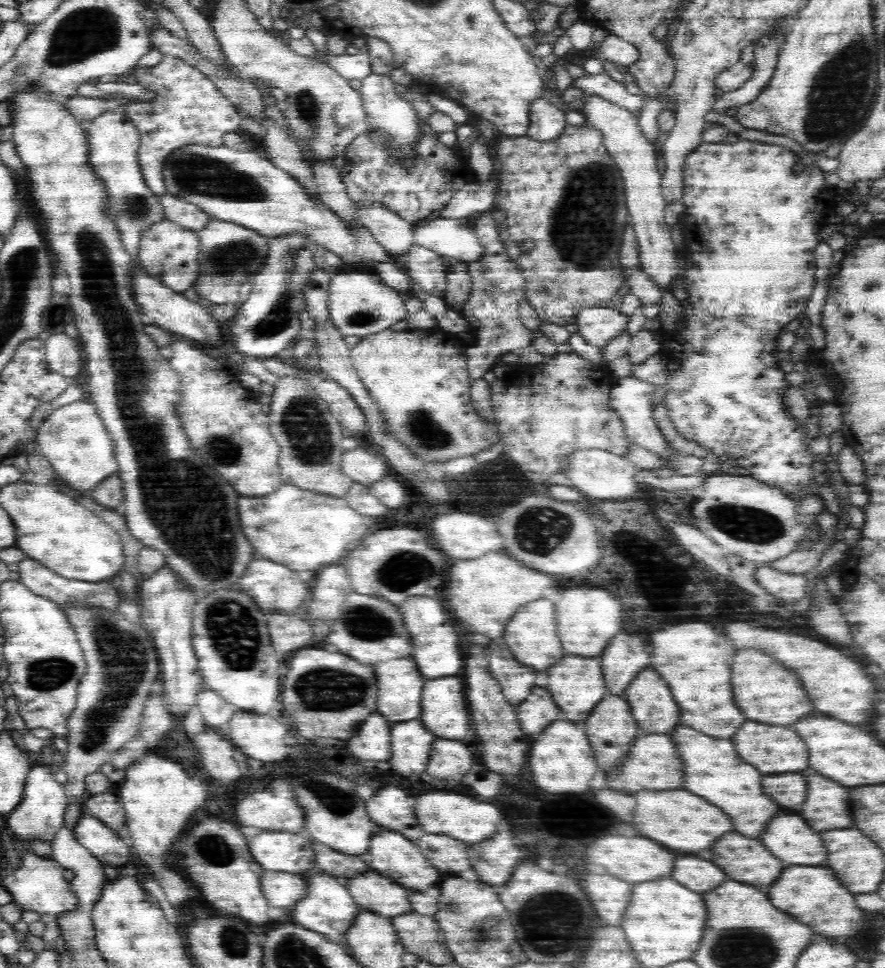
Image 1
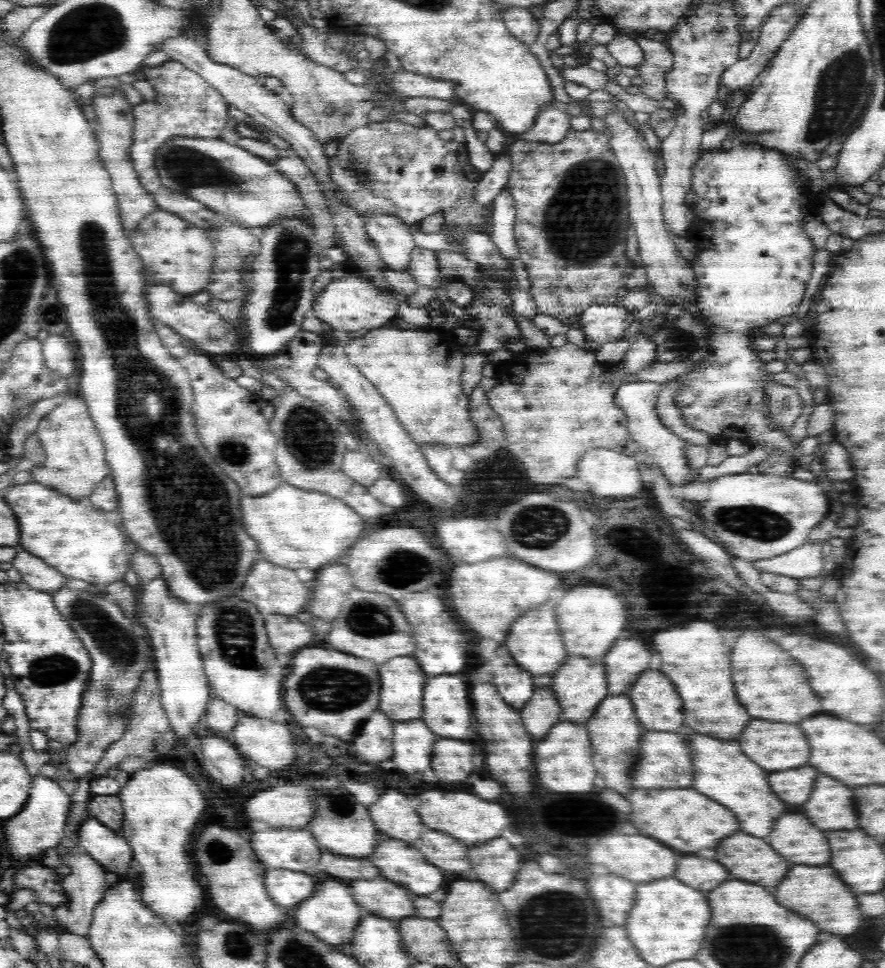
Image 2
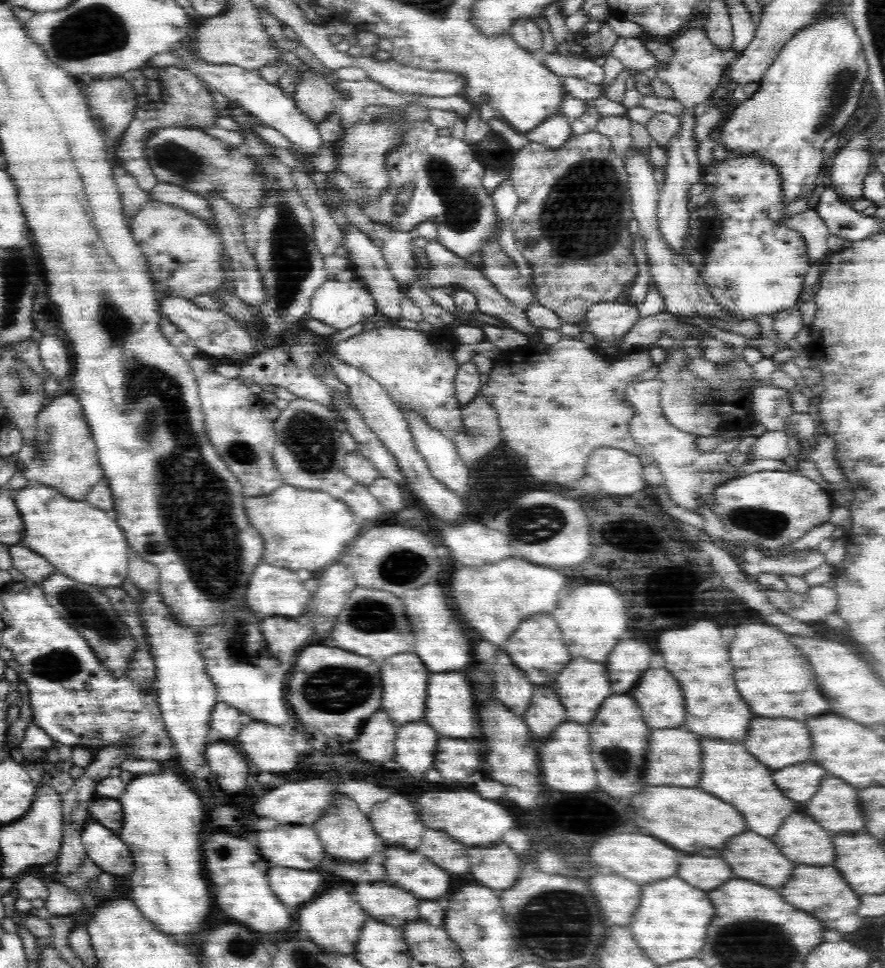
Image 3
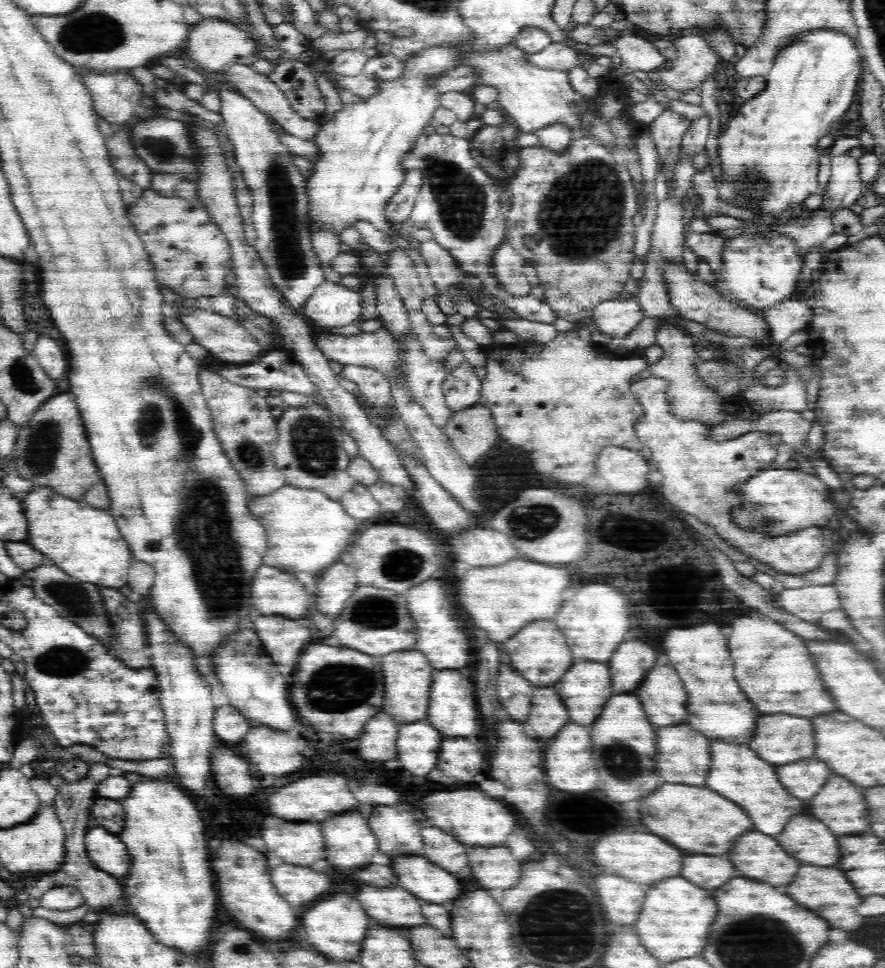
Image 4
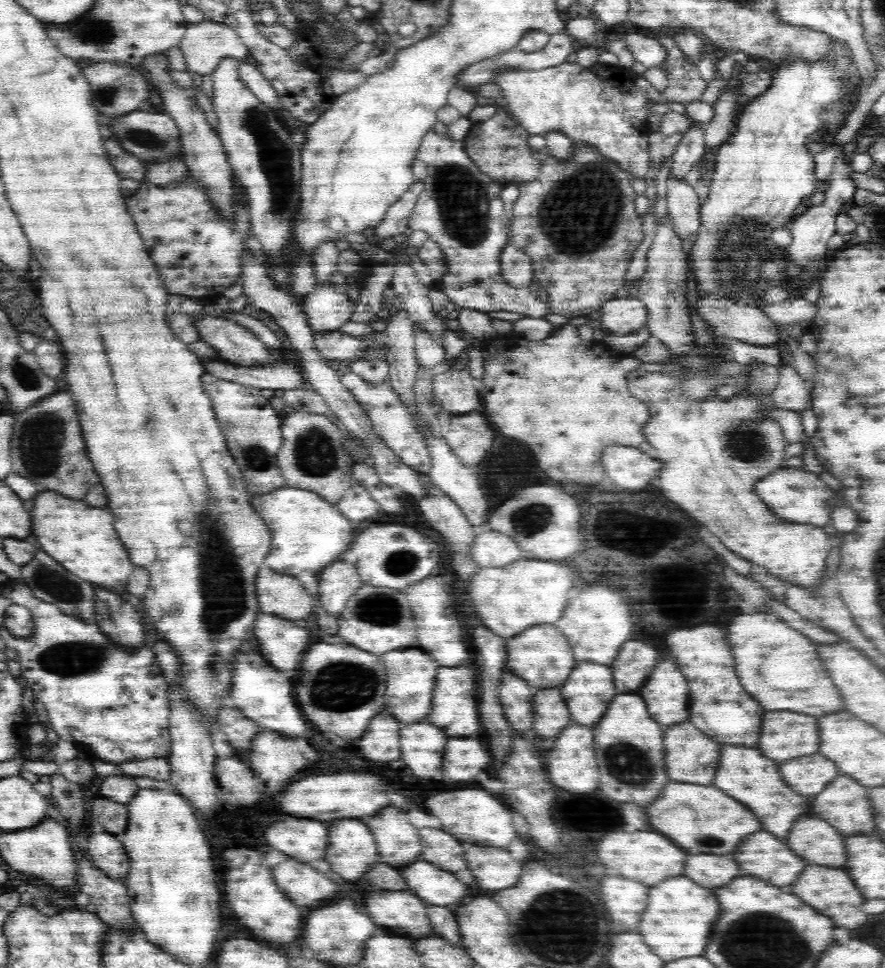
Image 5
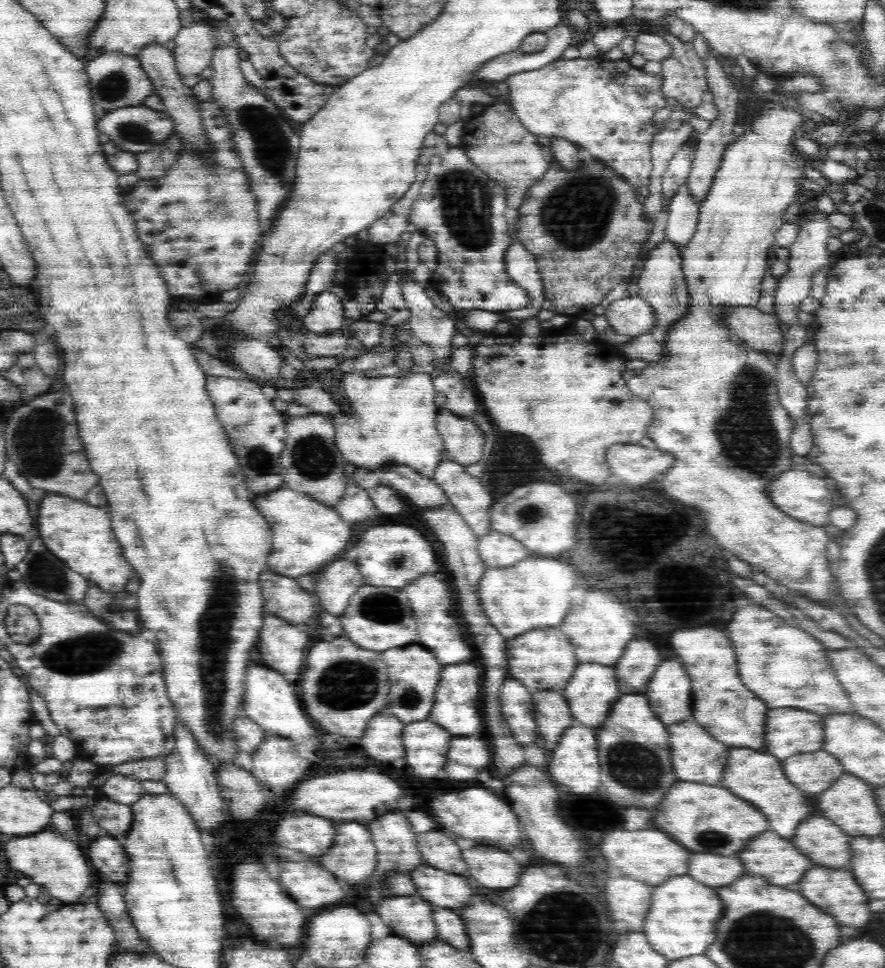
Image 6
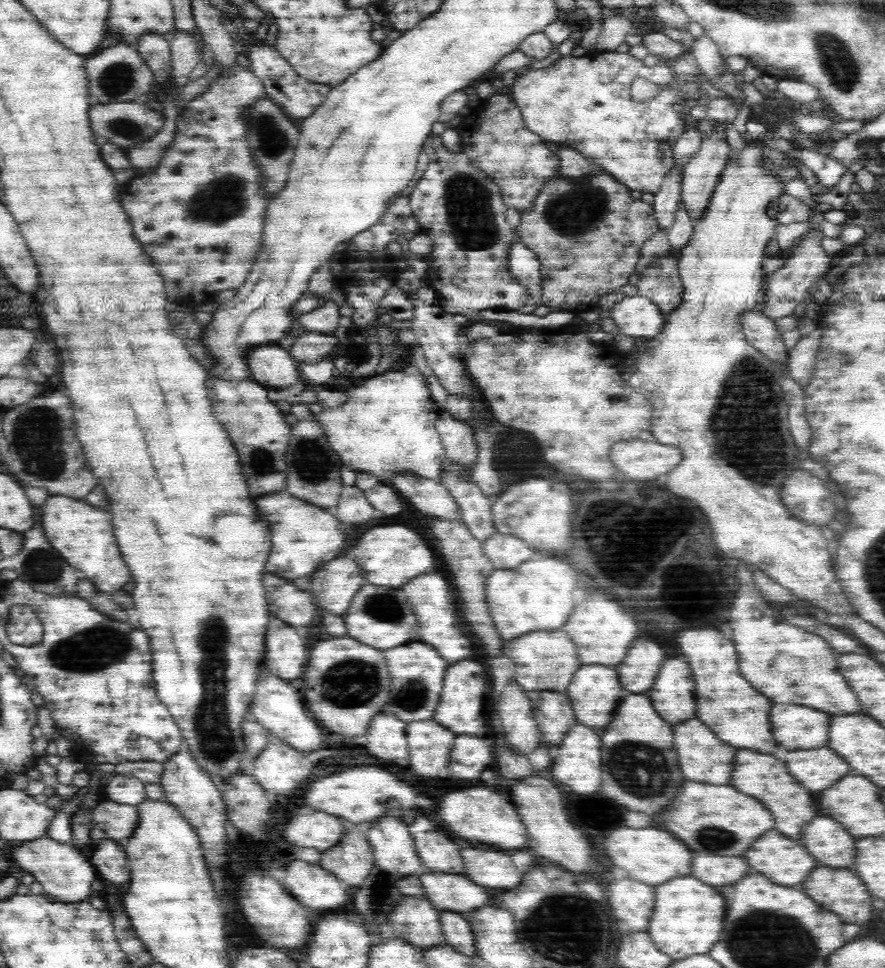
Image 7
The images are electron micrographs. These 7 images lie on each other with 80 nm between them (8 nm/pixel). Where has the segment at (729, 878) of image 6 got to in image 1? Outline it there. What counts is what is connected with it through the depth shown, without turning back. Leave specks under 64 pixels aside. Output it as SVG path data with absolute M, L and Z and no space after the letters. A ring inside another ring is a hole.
M682 856L674 864L672 878L676 882L682 882L684 886L688 886L690 890L708 892L708 890L716 888L720 882L724 882L726 874L724 874L724 870L720 870L718 866L714 866L708 860L702 860L696 856Z

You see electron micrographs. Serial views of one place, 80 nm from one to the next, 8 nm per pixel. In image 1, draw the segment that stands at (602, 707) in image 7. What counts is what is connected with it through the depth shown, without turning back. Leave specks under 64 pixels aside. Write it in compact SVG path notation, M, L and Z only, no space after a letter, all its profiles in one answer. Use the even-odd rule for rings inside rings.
M564 656L558 666L536 676L536 686L548 688L554 702L562 710L562 718L566 720L586 720L594 706L606 698L606 682L602 682L602 666L598 658L580 658L580 656Z

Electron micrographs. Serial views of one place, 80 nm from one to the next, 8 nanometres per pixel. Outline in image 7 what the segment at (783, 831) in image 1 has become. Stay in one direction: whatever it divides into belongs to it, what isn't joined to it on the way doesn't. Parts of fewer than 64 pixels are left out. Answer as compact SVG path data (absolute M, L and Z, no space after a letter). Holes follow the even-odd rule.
M818 816L806 826L806 834L802 834L800 842L814 854L818 864L824 866L846 868L856 858L856 838L848 834L842 824L826 816Z

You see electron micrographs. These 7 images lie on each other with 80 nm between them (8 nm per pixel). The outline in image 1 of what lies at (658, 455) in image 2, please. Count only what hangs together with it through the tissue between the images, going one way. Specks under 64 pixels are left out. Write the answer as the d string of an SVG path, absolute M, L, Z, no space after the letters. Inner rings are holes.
M628 376L617 380L610 391L610 409L616 411L618 418L624 423L626 434L636 445L647 448L654 454L668 456L670 449L665 435L660 432L653 417L652 392L655 385L640 380L634 376Z

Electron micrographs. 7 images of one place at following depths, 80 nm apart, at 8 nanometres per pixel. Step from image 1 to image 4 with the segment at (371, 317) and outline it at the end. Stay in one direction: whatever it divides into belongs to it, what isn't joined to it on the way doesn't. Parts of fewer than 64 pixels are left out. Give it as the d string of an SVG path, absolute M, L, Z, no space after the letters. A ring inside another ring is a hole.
M330 277L310 295L302 313L317 330L355 323L364 312L360 291L360 288L346 287L336 277Z

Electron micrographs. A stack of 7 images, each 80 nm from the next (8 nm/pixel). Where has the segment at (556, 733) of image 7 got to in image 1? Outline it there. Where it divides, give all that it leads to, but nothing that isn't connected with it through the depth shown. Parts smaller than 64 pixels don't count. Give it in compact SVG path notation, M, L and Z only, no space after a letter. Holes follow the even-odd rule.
M532 688L530 696L516 706L517 721L526 734L542 732L550 722L560 720L562 710L558 710L550 692L544 688Z

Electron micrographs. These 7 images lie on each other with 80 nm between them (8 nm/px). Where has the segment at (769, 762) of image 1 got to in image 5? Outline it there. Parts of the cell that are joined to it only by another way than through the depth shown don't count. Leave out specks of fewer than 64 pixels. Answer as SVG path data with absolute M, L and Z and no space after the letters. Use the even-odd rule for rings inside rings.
M788 710L766 712L762 718L762 738L758 748L766 758L784 762L790 758L818 752L820 732L814 715Z

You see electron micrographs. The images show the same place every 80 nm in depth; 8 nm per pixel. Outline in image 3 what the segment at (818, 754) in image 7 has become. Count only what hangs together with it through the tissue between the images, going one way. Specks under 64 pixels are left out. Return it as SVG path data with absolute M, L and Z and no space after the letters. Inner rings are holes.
M804 762L798 766L786 766L774 772L774 782L778 782L778 788L786 792L788 798L794 798L796 802L806 802L816 794L820 780L824 776L826 776L826 770L822 766Z

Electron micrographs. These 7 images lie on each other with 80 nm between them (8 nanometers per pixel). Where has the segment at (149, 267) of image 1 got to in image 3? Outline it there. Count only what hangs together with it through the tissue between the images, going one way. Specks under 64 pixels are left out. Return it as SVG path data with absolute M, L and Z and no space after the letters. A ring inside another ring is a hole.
M151 199L129 222L130 230L142 252L146 254L156 282L170 288L170 293L185 299L199 294L212 294L224 282L227 273L223 239L196 214L182 210L173 203Z

